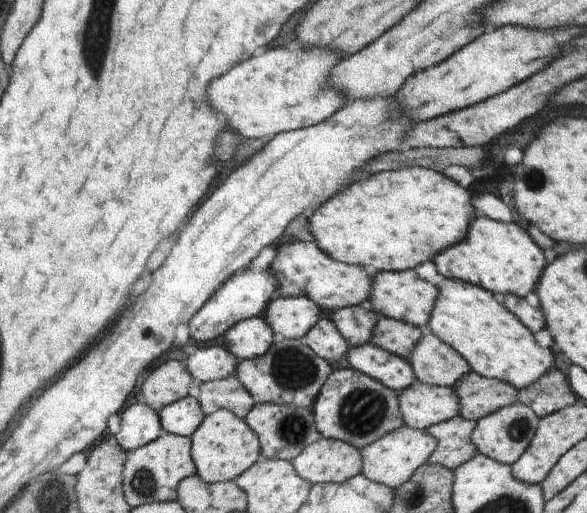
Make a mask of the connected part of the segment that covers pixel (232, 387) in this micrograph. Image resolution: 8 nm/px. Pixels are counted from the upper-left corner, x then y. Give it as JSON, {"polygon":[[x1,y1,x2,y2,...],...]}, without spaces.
{"polygon":[[235,374,221,380,205,381,195,390,195,395,205,415,227,409,237,418,244,419,255,404]]}

